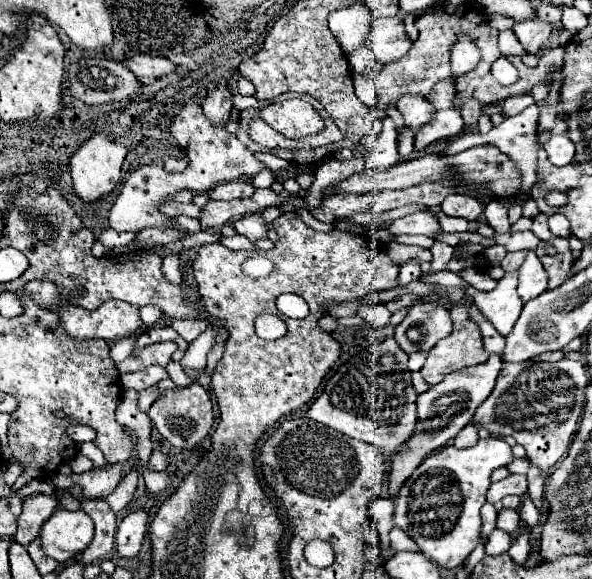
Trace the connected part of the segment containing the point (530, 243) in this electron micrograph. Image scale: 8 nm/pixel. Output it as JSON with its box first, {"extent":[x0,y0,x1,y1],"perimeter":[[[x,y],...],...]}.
{"extent":[439,232,537,252],"perimeter":[[[463,232],[463,234],[443,234],[439,240],[457,246],[457,242],[473,242],[481,244],[483,248],[489,248],[493,244],[505,246],[509,252],[515,250],[535,250],[537,248],[537,236],[533,232],[505,232],[505,234],[493,234],[493,236],[481,236],[477,232]]]}

